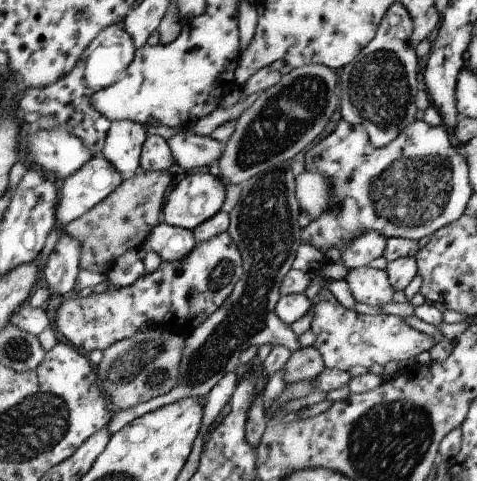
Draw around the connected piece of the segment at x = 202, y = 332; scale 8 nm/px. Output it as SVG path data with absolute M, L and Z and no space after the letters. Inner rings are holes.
M284 161L264 173L254 175L242 183L242 199L231 213L230 235L238 243L244 259L245 275L238 281L233 295L226 300L213 316L199 325L186 339L184 357L180 363L178 385L170 393L150 399L133 408L118 410L107 426L110 437L120 433L142 416L158 411L186 397L202 397L210 392L232 371L240 366L240 355L253 351L261 345L286 345L290 351L298 351L298 336L276 313L284 278L292 271L292 263L303 241L300 227L300 201L296 194L296 179L290 168L290 161Z

